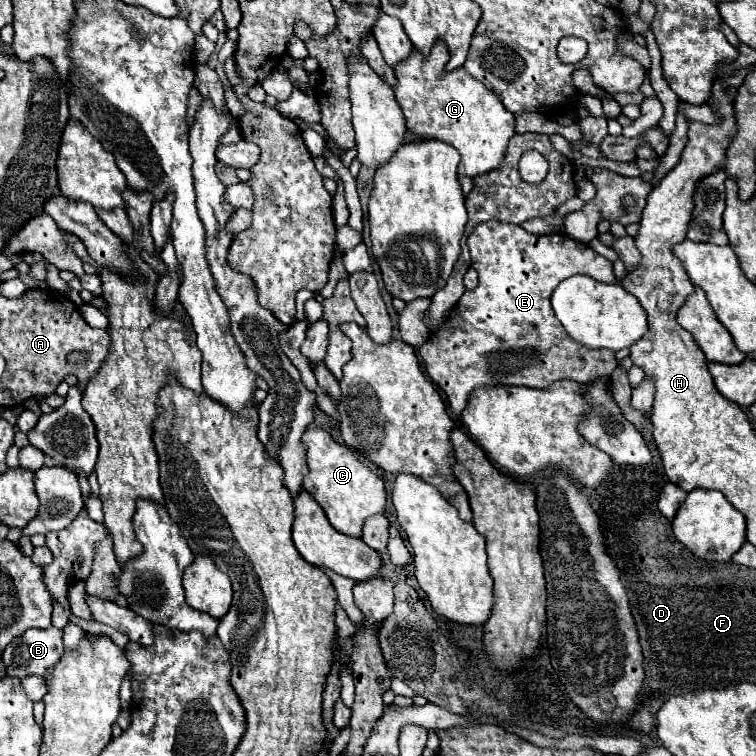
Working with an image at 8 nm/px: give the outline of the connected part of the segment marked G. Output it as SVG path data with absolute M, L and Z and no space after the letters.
M435 44L435 52L423 60L419 52L411 52L403 64L397 64L395 96L407 118L407 128L425 138L451 144L461 154L459 174L475 178L499 170L509 140L515 136L515 116L505 110L491 90L471 78L463 68L445 72L450 54L443 44Z

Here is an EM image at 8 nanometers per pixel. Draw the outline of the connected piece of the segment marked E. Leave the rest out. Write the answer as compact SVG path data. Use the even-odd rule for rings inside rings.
M481 222L467 238L473 268L479 274L479 286L467 290L455 310L445 320L443 328L433 332L429 340L419 348L419 356L425 360L425 370L431 380L447 394L449 406L455 416L459 416L469 402L469 396L483 386L527 386L527 388L549 388L557 380L573 380L579 384L589 384L599 378L609 378L617 368L617 358L607 350L591 350L575 344L561 322L555 318L551 308L551 292L567 276L585 274L599 282L617 282L613 266L607 258L597 254L589 244L577 242L565 232L553 232L545 236L535 236L515 224L505 222Z

